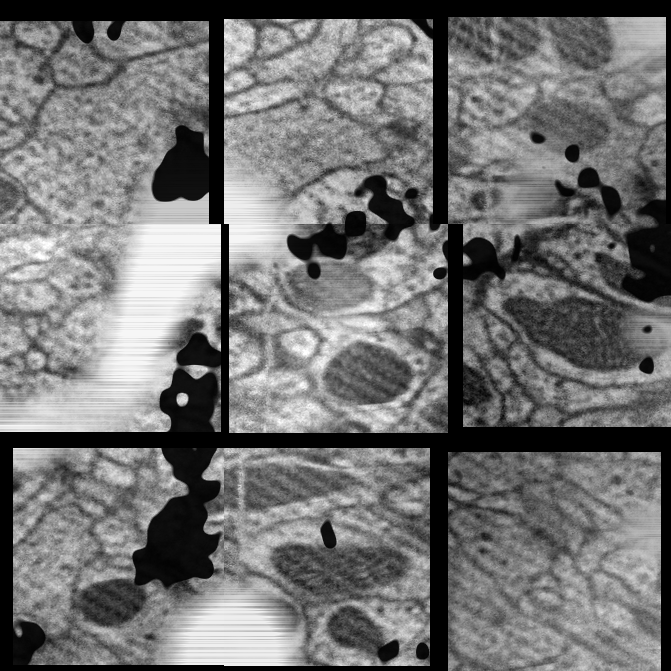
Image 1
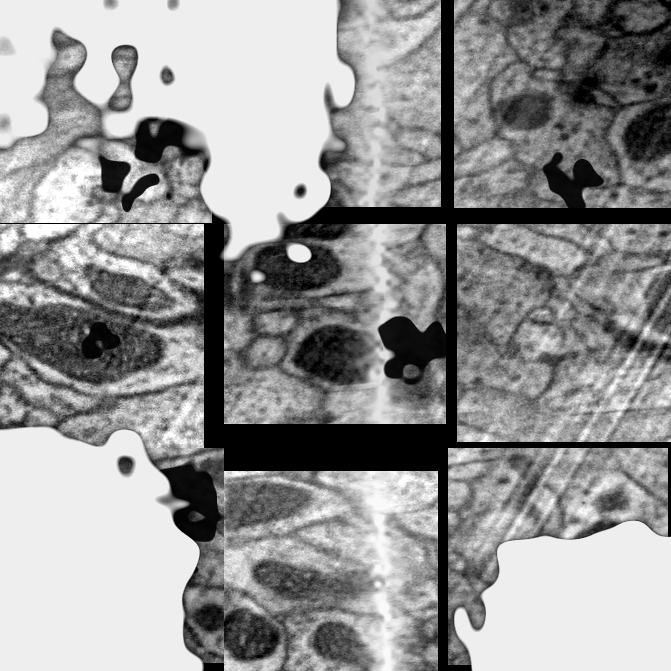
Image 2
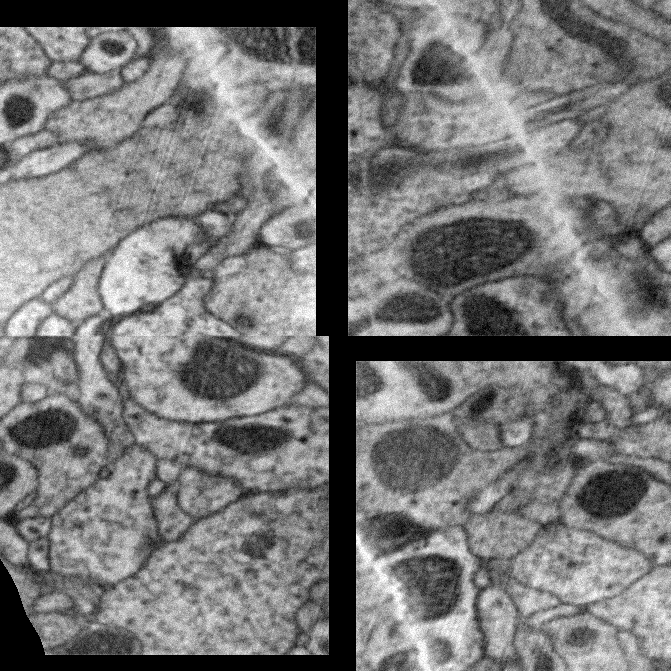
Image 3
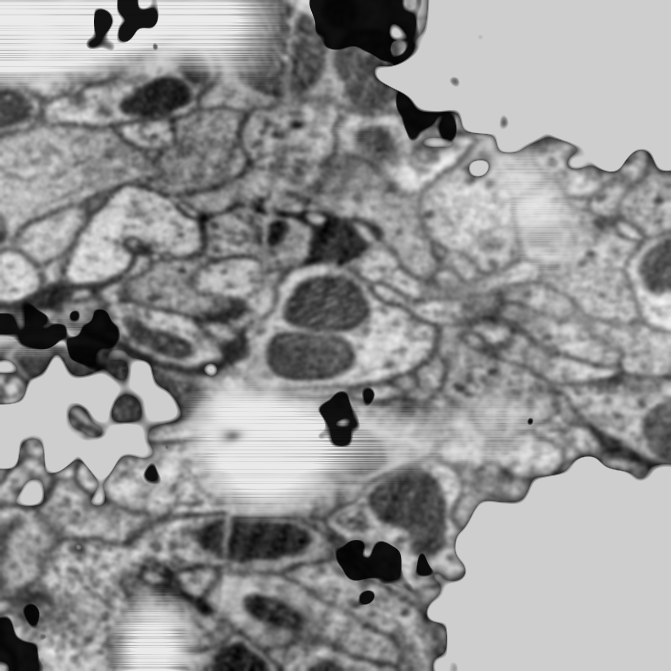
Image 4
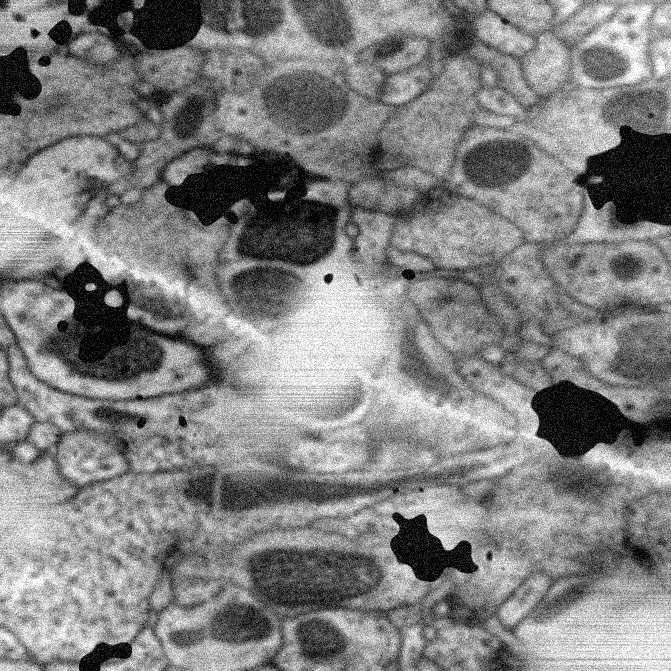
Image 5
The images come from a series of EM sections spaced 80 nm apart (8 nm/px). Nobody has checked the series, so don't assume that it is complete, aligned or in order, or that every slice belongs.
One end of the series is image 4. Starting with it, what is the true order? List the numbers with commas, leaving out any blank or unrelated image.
4, 2, 1, 5, 3

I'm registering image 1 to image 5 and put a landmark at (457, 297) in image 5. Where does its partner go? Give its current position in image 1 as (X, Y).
(500, 525)

